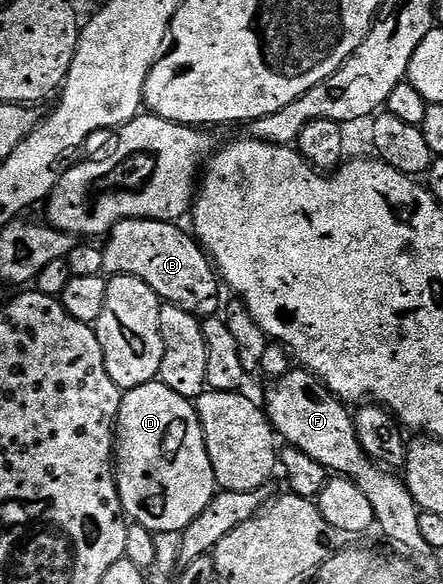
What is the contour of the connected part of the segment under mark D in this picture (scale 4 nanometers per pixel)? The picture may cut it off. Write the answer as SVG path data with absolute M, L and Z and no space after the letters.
M159 380L142 384L121 397L114 435L114 469L125 515L135 525L144 526L155 535L162 532L180 534L218 493L214 468L206 452L206 440L195 405L189 399L178 396L178 392L166 388Z

